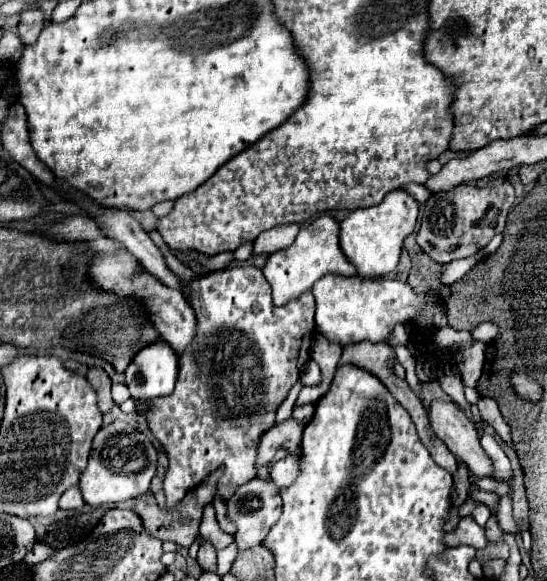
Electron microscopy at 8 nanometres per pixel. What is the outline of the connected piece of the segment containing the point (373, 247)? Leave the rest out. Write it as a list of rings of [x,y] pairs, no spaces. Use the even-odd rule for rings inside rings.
[[[397,189],[397,191],[389,191],[379,205],[357,209],[347,219],[341,221],[339,245],[343,255],[355,265],[359,277],[363,279],[385,277],[397,267],[403,239],[409,233],[413,233],[417,215],[419,215],[417,201],[407,191]]]

